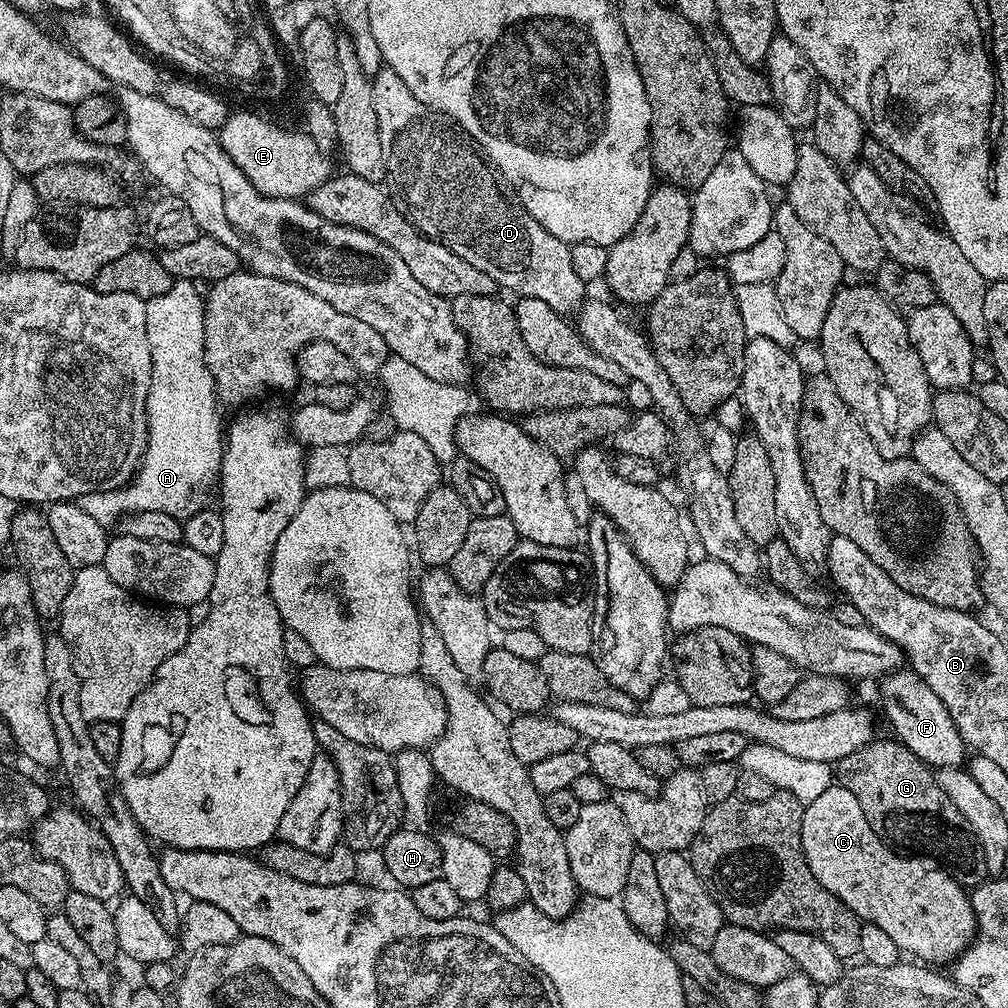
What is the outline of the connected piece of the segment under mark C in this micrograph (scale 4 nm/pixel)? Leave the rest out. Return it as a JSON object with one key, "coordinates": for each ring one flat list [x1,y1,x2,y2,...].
{"coordinates":[[833,786,822,790,818,798,807,801,802,818,802,846,806,862,818,882,822,882,822,886,826,886,826,890,839,898,863,923,882,926,882,930,898,942,901,953,908,955,909,952,912,955,909,957,920,962,933,960,936,964,947,965,977,939,978,927,972,898,964,885,947,867,938,866,935,859,920,854,901,854,885,843,880,833,870,826,862,806,858,806,858,798,854,798,850,790]]}

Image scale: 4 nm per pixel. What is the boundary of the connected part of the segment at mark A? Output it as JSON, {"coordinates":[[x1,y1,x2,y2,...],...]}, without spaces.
{"coordinates":[[176,280,164,294,144,301,146,306,146,338,150,342,150,358,152,359,152,377,148,391,148,444,144,448,144,457,135,476,123,488,115,488,109,492,91,492,78,496,75,504,94,522,105,526,123,521,140,511,165,511,166,514,179,517,181,511,192,500,192,491,196,484,208,480,220,471,220,460,224,457,224,440,222,424,216,413,218,401,214,378,206,366,204,357,204,300,202,292,191,280]]}

